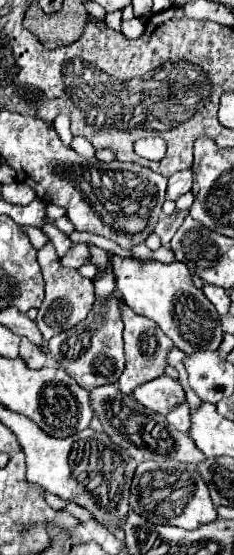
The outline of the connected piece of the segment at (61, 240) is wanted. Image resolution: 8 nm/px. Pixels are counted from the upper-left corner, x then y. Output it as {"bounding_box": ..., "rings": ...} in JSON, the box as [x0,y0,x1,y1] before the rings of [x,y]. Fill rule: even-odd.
{"bounding_box":[40,225,72,258],"rings":[[[44,225],[44,227],[40,227],[40,231],[42,231],[46,237],[52,239],[56,253],[60,258],[64,256],[64,253],[66,253],[70,247],[72,247],[72,241],[70,241],[62,231],[58,231],[56,227]]]}

